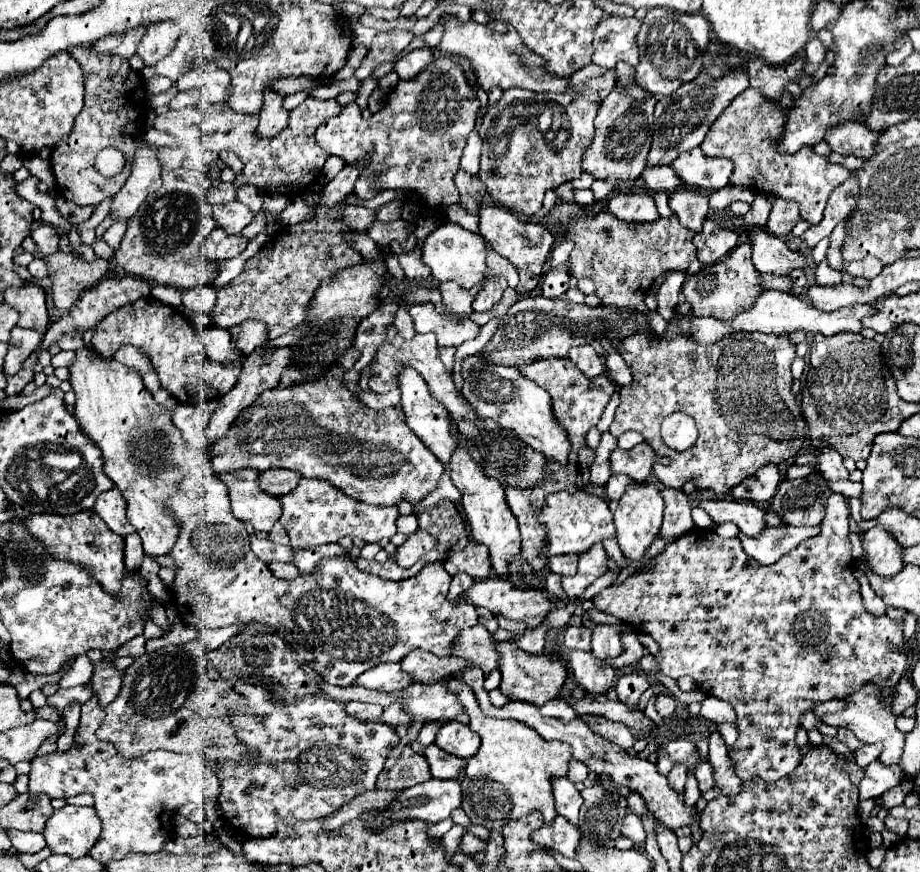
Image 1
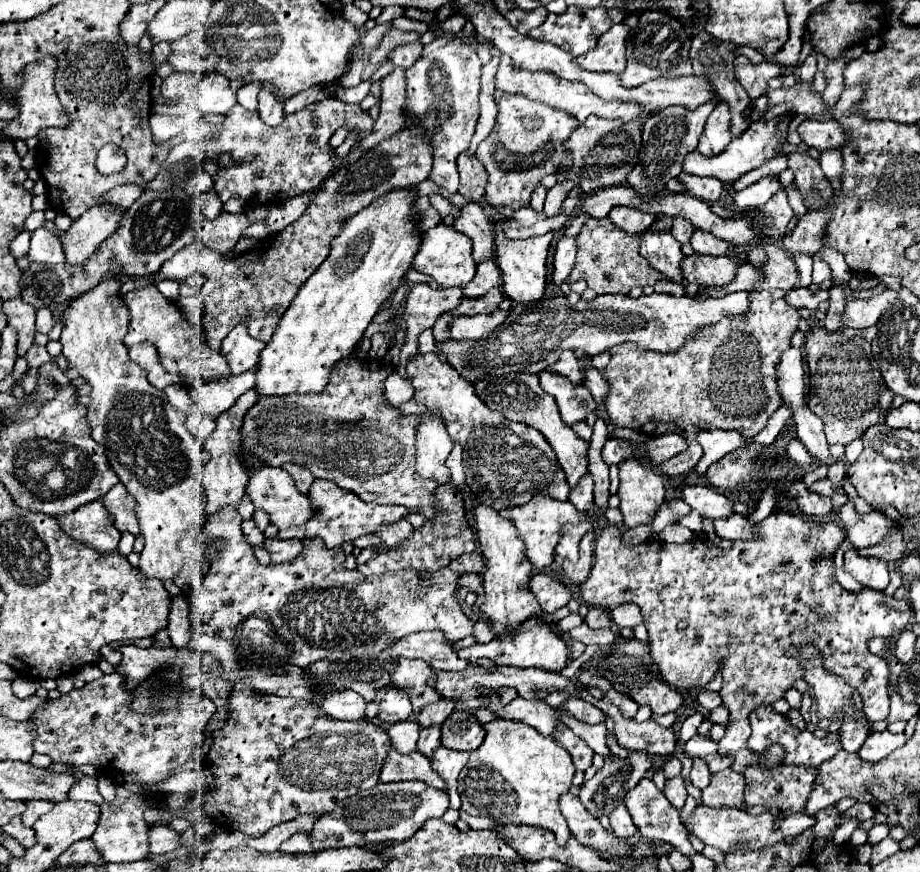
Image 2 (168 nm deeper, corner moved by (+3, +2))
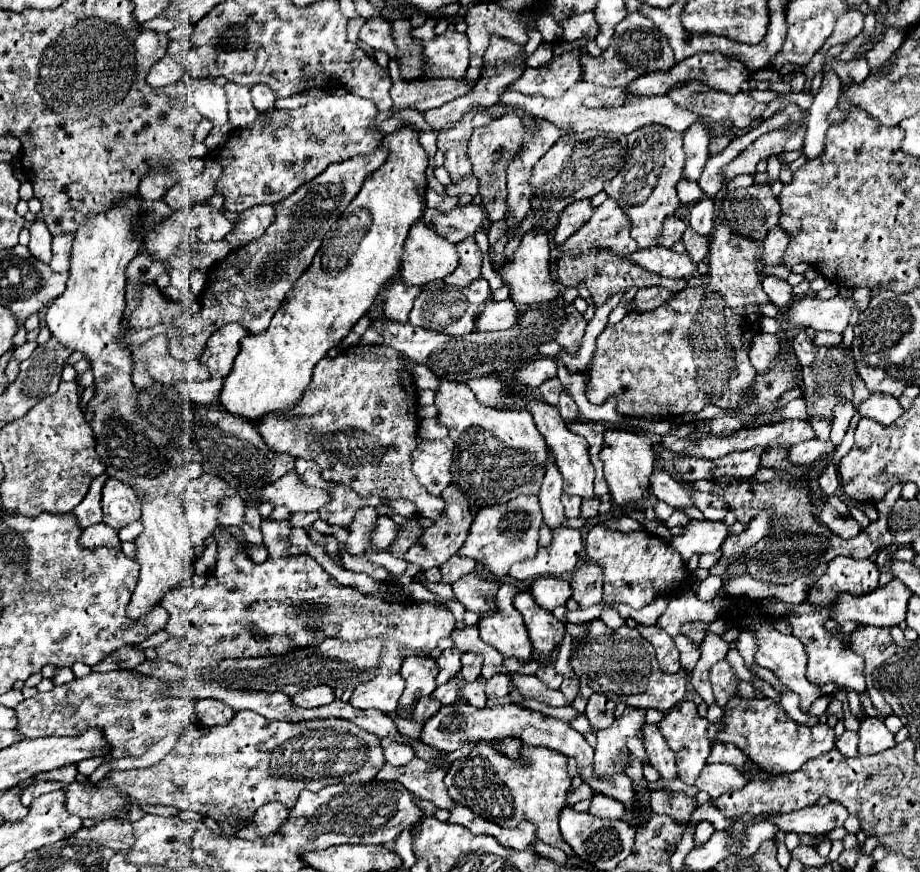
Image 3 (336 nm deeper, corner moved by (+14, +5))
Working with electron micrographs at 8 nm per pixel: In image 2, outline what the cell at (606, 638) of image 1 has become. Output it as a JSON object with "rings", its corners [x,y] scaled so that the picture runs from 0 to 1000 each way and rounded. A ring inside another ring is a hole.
{"rings":[[[641,696],[639,705],[635,708],[639,719],[643,721],[652,721],[652,719],[663,719],[665,712],[663,712],[663,701],[661,698],[652,698],[652,696]]]}

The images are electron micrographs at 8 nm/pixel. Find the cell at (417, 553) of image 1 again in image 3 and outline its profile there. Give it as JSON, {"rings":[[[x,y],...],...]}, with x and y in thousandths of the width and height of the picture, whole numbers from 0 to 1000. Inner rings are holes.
{"rings":[[[397,580],[397,583],[388,585],[386,596],[379,603],[379,617],[375,622],[375,628],[377,628],[377,633],[382,631],[382,638],[395,635],[395,631],[399,628],[399,624],[405,615],[410,594],[412,594],[412,589],[410,589],[410,583],[405,583],[405,580]]]}

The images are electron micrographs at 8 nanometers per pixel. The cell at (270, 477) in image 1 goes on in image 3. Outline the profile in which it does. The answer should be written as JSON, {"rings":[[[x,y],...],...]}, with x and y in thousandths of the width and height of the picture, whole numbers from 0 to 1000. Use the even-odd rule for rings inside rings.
{"rings":[[[321,528],[321,541],[327,548],[327,555],[340,560],[355,560],[358,553],[349,548],[349,537],[340,528]]]}

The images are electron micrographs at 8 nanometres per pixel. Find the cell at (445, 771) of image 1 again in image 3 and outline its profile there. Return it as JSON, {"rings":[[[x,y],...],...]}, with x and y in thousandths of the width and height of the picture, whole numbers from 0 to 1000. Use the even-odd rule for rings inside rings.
{"rings":[[[462,798],[462,800],[458,800],[453,807],[451,807],[451,814],[449,814],[449,826],[451,828],[462,828],[462,826],[466,826],[475,814],[479,812],[479,807],[473,803],[471,805],[471,800],[468,798]]]}

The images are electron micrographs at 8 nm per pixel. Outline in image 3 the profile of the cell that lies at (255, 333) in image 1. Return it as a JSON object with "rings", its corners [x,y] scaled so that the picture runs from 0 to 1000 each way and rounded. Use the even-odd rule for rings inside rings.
{"rings":[[[247,372],[227,388],[216,413],[225,420],[229,433],[245,433],[251,427],[253,413],[260,406],[260,390],[268,383],[271,381],[262,372]]]}

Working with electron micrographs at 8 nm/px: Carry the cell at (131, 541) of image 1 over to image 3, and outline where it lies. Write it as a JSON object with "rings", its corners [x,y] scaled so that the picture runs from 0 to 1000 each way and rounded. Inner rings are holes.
{"rings":[[[112,599],[110,601],[103,601],[99,606],[92,606],[86,622],[92,628],[108,628],[108,626],[129,628],[132,626],[132,619],[127,617],[127,608],[123,608],[121,603],[114,603]]]}

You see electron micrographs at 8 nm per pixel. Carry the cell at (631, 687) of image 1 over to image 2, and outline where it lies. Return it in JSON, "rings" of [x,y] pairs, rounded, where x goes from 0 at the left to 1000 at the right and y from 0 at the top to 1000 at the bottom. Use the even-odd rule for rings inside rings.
{"rings":[[[667,790],[659,792],[659,795],[657,795],[657,802],[659,802],[659,804],[665,804],[665,806],[676,815],[676,822],[680,822],[680,825],[687,825],[687,822],[691,820],[691,815],[693,815],[693,808],[691,808],[683,797],[672,795],[672,792],[667,792]]]}

